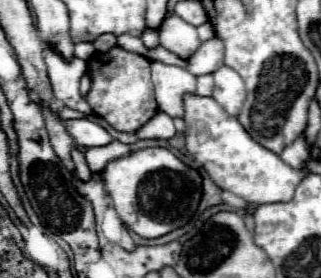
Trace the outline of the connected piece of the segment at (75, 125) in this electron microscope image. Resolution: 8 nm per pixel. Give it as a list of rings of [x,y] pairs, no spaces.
[[[72,119],[72,121],[64,121],[68,133],[72,135],[72,139],[84,147],[104,147],[108,143],[112,143],[112,135],[98,123],[90,121],[90,119]]]

